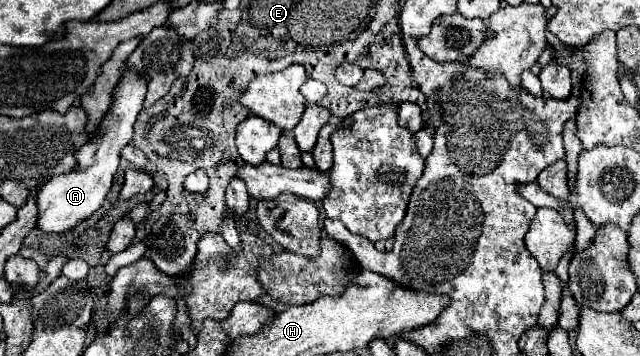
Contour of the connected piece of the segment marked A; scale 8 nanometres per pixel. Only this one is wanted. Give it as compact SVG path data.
M127 73L123 81L115 87L113 95L113 107L105 115L105 133L97 139L91 139L85 147L77 151L79 165L71 171L71 175L57 175L49 183L45 183L37 195L37 229L43 233L65 233L67 229L75 227L83 219L91 217L101 203L105 201L113 177L119 167L119 151L123 145L131 141L133 135L133 123L143 109L143 99L147 91L147 79L137 73Z

